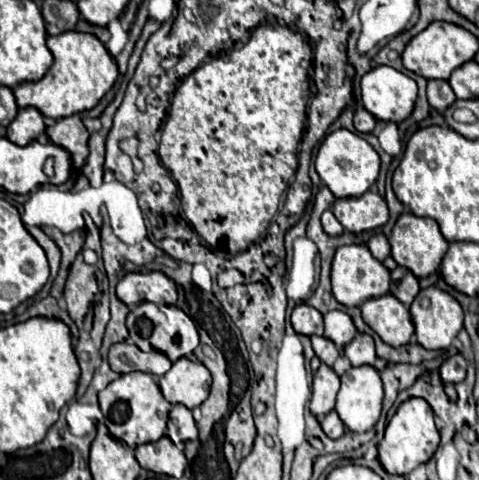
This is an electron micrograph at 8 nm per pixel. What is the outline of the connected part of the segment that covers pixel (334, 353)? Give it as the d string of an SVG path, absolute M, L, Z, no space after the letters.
M312 335L312 347L314 347L314 353L320 357L320 361L328 363L328 365L334 365L336 357L340 355L336 343L332 343L328 337Z

